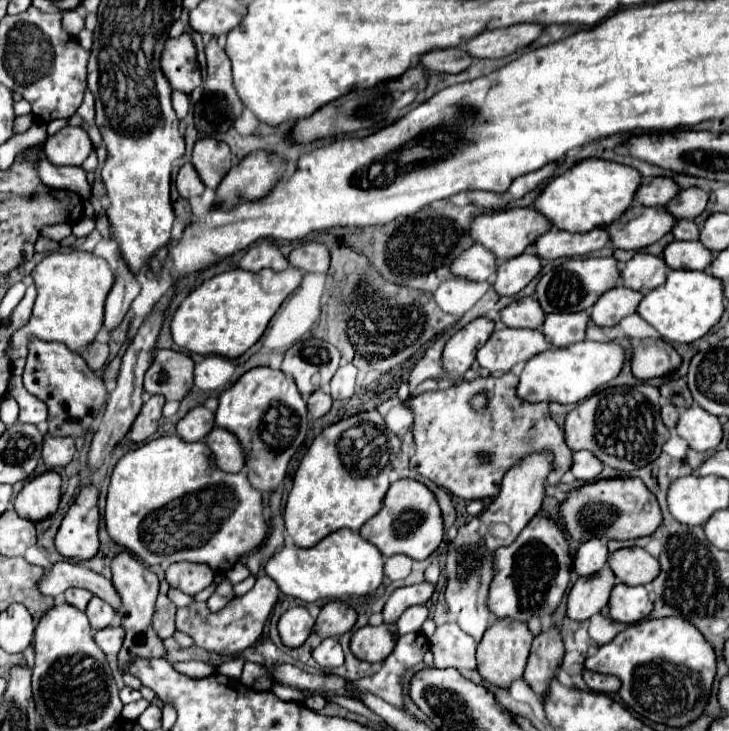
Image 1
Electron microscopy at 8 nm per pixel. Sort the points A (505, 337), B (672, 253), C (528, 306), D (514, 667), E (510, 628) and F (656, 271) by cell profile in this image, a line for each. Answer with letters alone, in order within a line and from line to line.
A
B
C
D E
F

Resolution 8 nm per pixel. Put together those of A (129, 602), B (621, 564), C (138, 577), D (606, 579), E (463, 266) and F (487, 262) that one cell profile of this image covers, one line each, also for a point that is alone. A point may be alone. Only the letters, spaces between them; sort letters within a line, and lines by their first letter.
A C
B
D
E F

